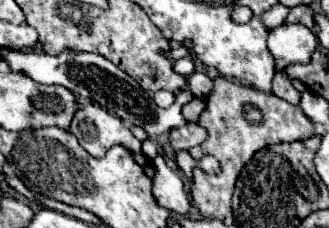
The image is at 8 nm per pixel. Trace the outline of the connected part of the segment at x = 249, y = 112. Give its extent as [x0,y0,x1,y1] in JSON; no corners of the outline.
[243,104,263,124]

